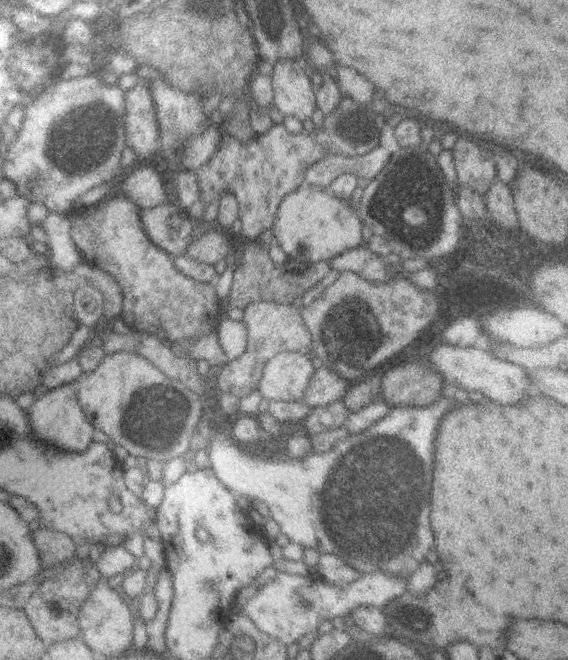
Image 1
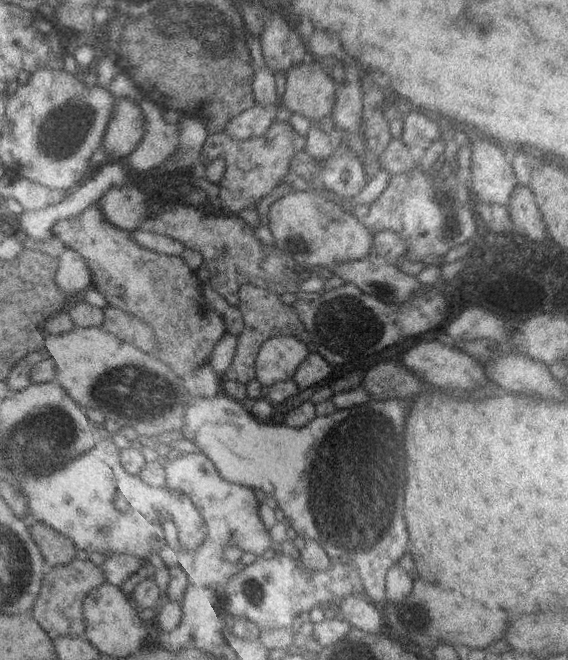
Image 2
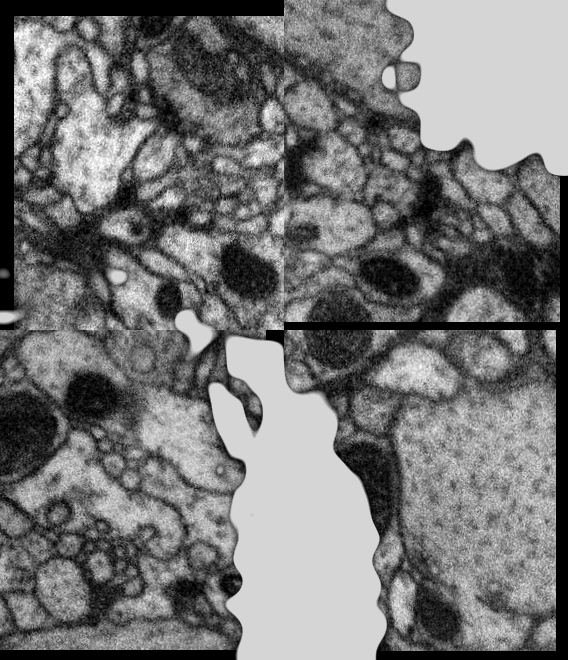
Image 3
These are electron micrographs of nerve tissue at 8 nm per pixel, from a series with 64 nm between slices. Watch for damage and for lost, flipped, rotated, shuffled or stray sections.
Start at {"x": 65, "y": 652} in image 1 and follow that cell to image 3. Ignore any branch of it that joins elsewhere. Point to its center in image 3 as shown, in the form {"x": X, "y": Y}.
{"x": 28, "y": 614}

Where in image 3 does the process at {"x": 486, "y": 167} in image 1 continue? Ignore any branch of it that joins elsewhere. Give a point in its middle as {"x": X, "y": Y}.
{"x": 482, "y": 180}

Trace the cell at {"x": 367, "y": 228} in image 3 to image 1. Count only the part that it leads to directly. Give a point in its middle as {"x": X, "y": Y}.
{"x": 308, "y": 225}

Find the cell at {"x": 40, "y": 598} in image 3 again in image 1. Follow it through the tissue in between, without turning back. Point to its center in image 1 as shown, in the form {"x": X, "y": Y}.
{"x": 105, "y": 623}

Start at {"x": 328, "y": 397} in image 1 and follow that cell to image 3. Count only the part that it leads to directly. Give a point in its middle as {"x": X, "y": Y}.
{"x": 295, "y": 381}

